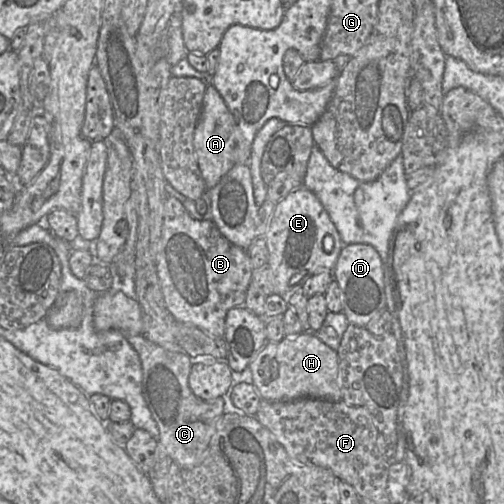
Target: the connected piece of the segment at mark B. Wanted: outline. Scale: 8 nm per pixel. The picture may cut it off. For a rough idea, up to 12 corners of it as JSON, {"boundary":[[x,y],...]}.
{"boundary":[[164,204],[155,268],[174,319],[215,338],[244,306],[246,249]]}

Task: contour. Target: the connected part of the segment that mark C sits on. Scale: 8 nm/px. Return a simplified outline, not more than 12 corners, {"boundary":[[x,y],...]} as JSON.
{"boundary":[[141,334],[141,362],[158,443],[182,471],[208,452],[223,397],[204,401],[192,363]]}

